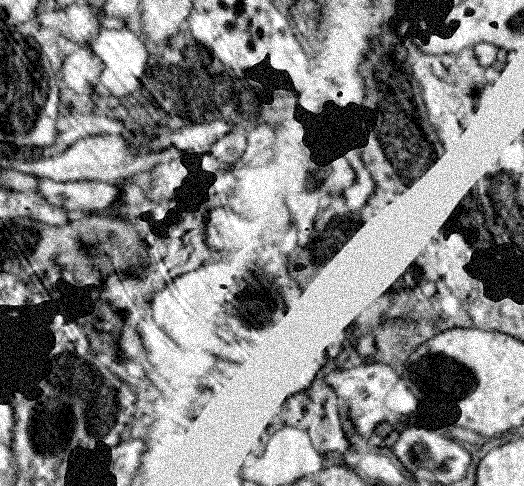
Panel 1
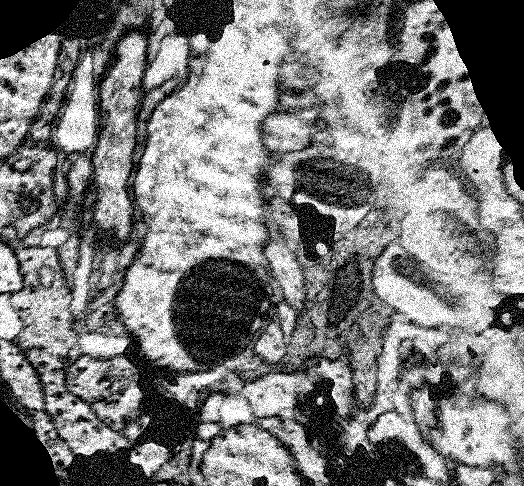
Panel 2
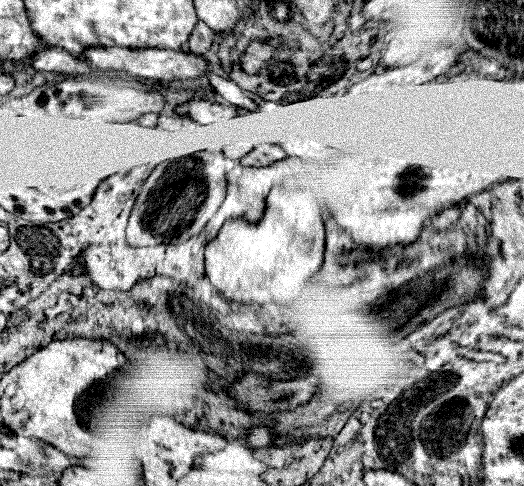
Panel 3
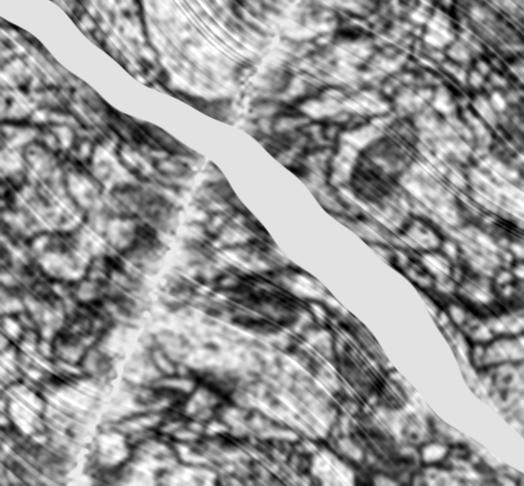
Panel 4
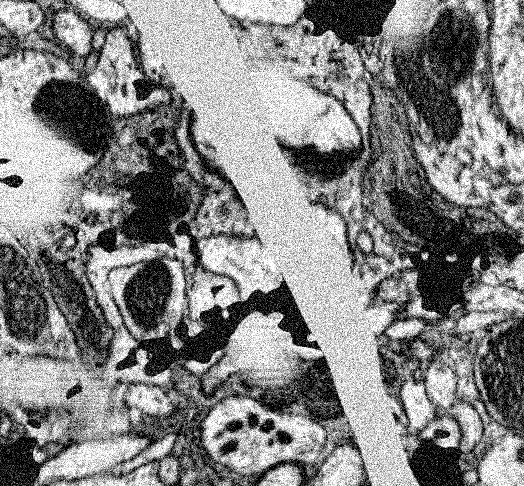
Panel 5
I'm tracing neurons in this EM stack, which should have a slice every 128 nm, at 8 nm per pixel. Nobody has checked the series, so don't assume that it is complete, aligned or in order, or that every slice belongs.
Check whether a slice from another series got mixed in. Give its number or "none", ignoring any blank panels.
4

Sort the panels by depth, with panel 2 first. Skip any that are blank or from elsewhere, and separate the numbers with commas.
2, 1, 5, 3

